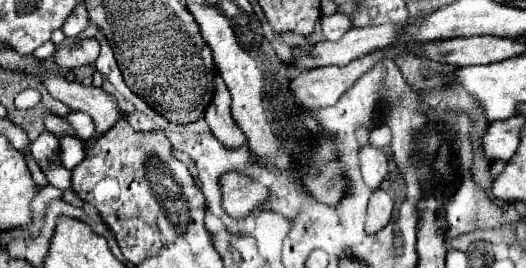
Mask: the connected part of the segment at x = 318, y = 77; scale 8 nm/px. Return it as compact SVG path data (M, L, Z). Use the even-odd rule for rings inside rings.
M373 51L349 65L317 67L299 73L291 79L291 95L301 109L315 109L335 105L337 99L355 83L365 71L369 71L387 51Z

